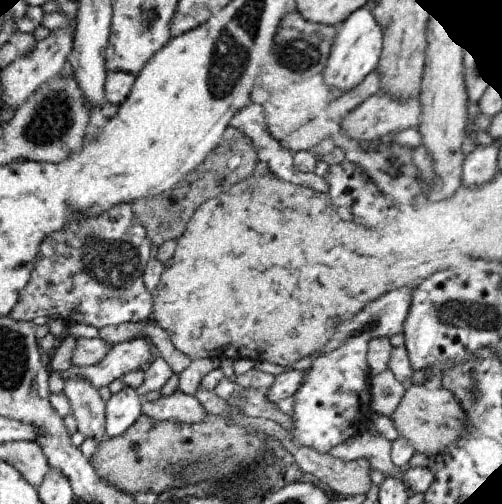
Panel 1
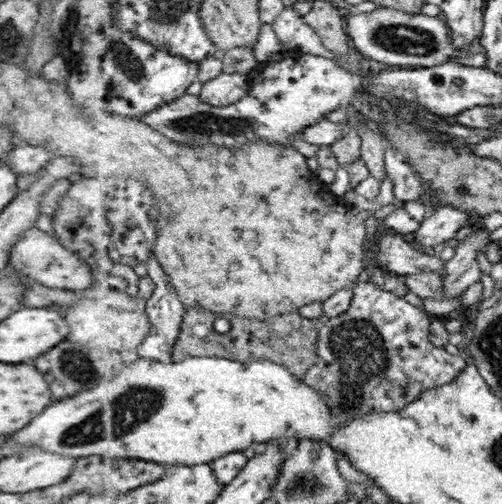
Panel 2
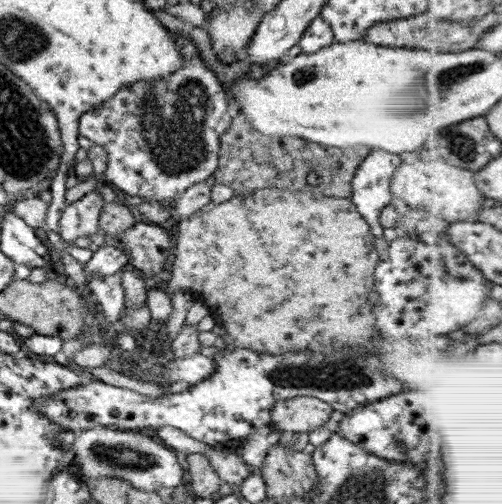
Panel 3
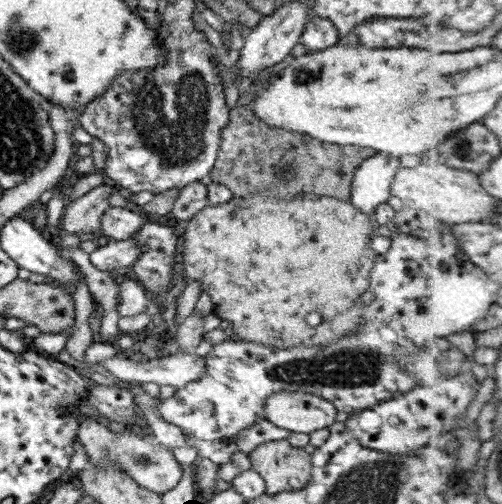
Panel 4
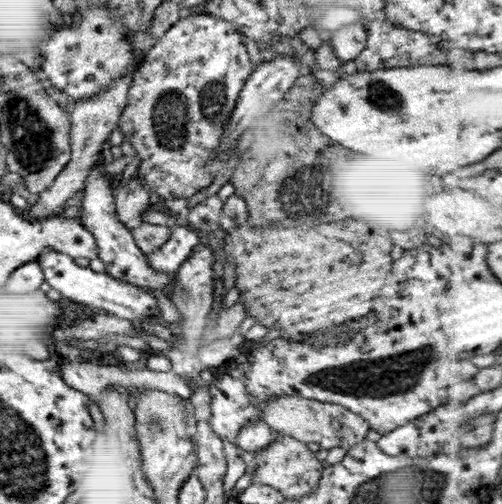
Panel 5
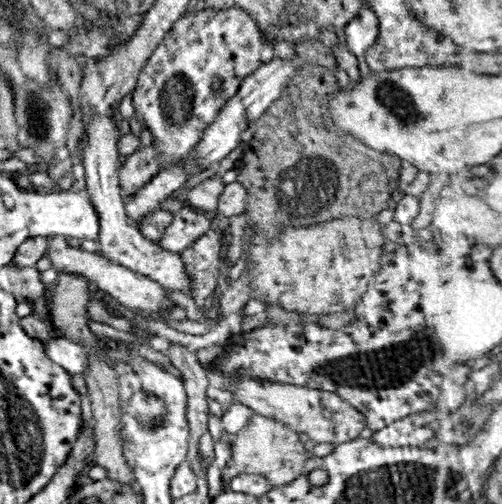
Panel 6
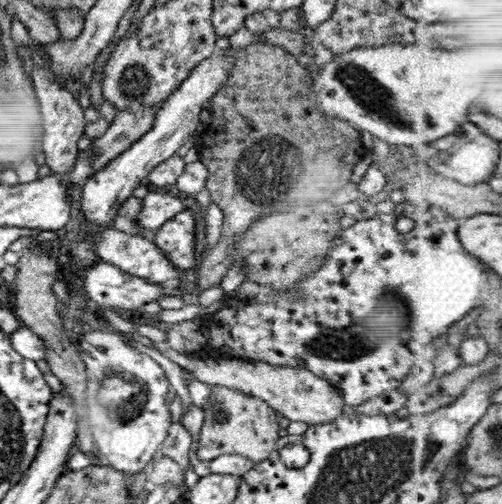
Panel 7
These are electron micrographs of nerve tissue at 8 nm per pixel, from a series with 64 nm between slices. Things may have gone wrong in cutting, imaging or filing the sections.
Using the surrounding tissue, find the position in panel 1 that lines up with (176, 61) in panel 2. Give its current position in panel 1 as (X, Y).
(432, 348)

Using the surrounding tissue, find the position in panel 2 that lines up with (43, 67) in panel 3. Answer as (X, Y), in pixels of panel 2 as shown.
(497, 428)

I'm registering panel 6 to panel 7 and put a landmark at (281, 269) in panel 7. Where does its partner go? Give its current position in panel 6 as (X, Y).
(314, 290)

